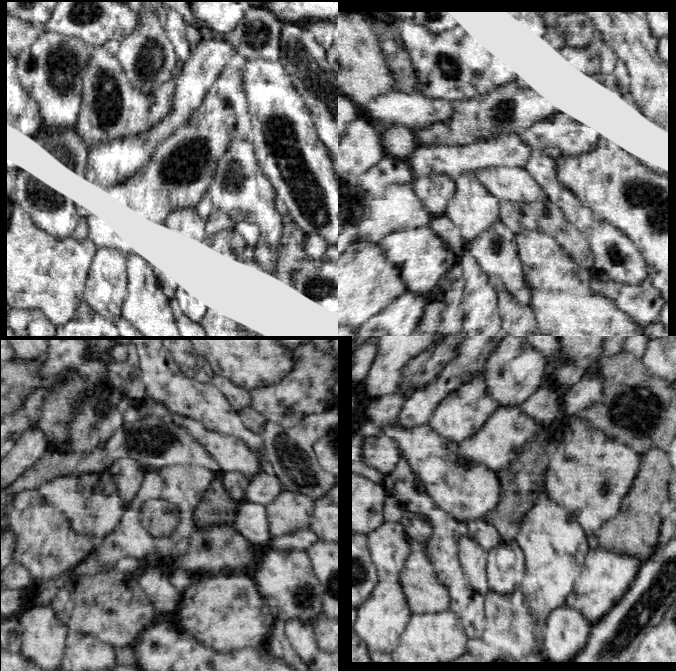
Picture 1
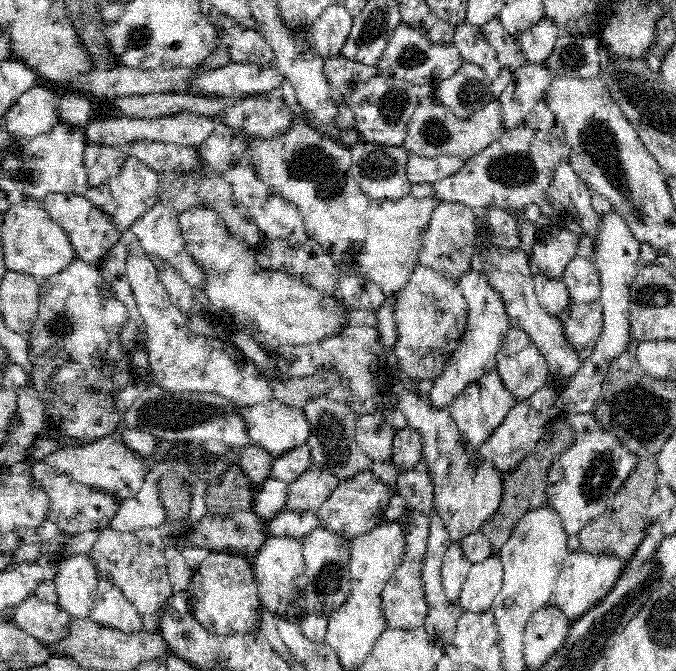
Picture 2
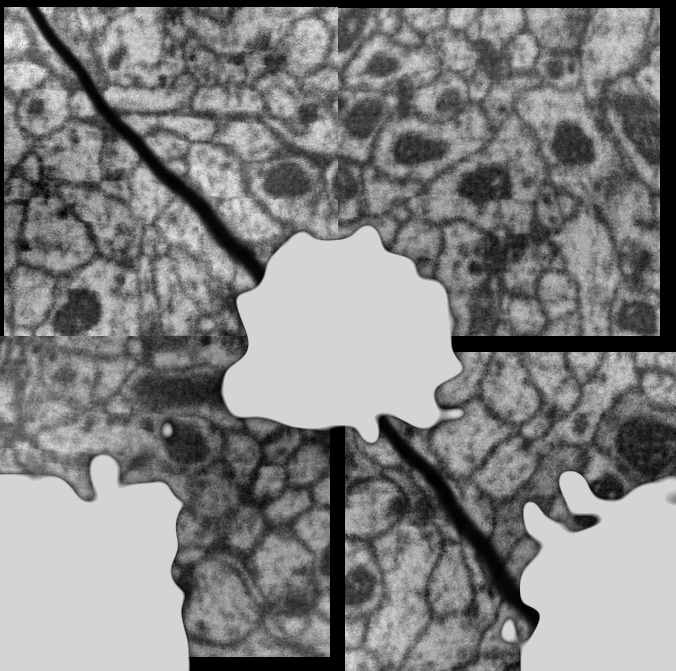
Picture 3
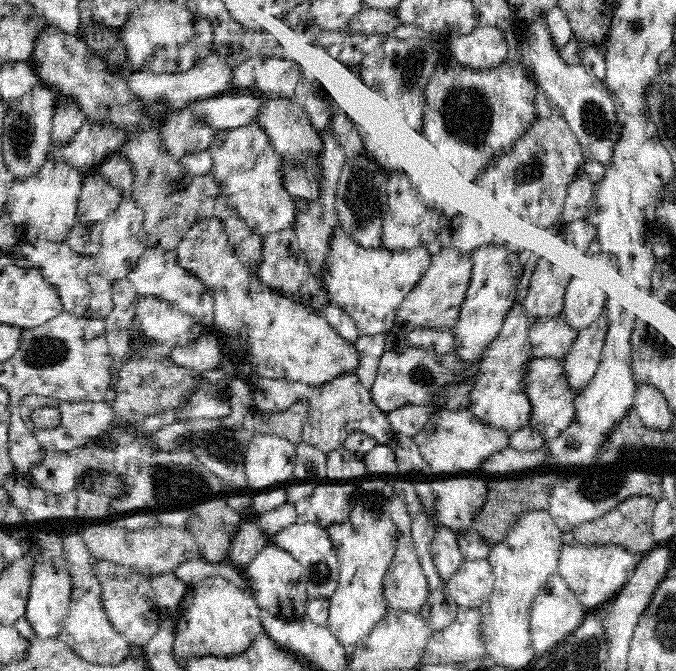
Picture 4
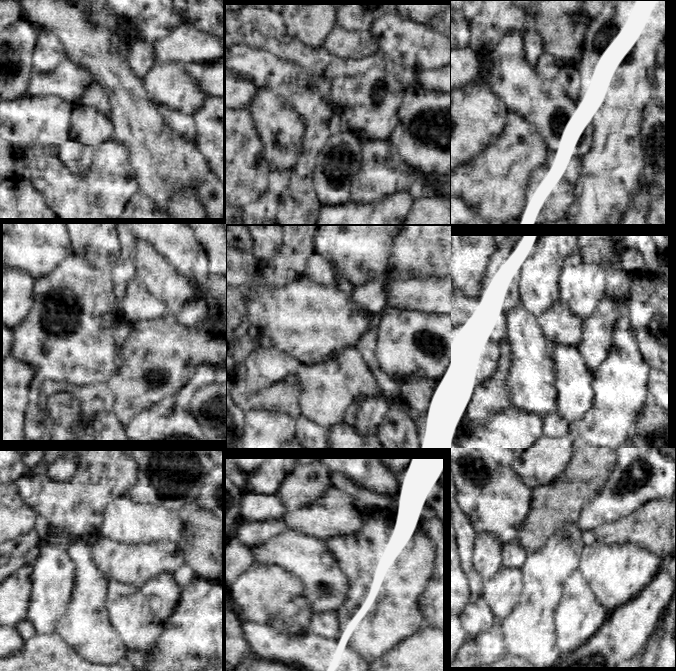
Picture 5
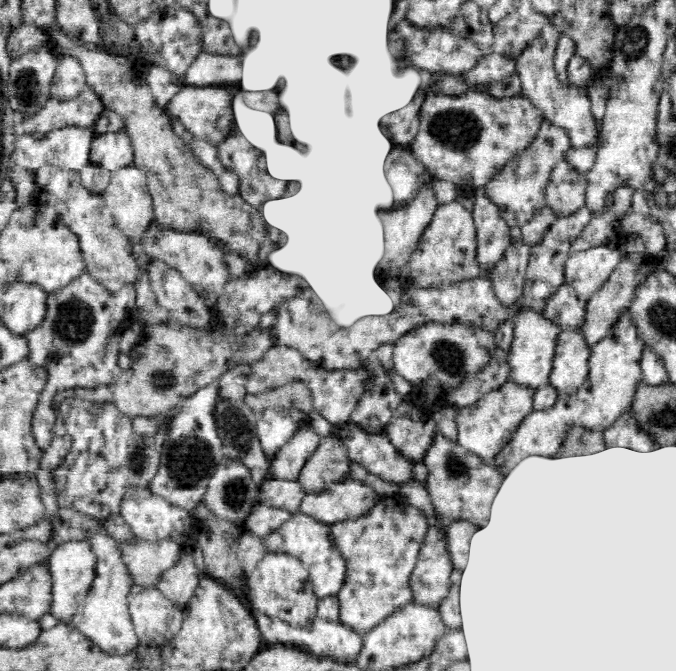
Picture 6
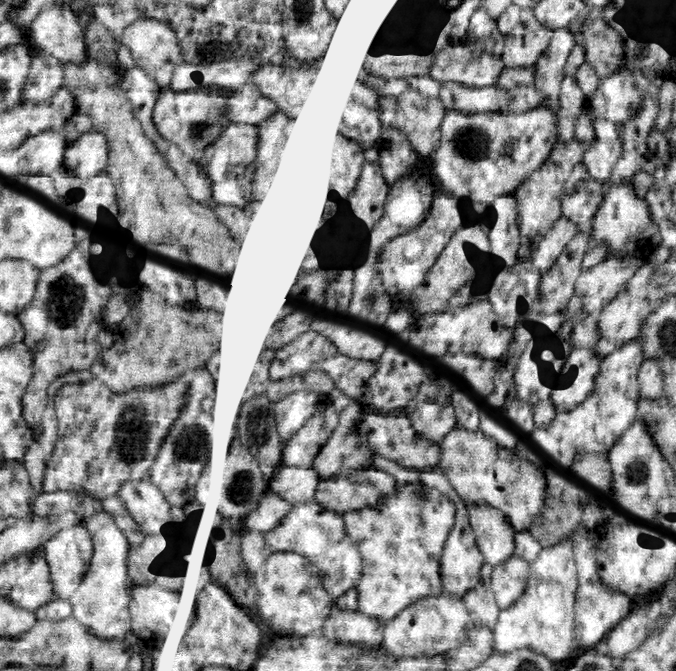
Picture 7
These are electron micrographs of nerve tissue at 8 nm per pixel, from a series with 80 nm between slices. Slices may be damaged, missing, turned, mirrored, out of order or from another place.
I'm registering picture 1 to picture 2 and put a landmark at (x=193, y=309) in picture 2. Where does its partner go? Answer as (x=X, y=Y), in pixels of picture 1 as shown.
(x=179, y=349)

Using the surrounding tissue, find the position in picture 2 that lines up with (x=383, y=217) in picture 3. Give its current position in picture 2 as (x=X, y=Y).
(x=419, y=196)

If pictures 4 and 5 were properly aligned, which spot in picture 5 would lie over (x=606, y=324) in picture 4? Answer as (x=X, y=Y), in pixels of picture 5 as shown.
(x=602, y=316)

